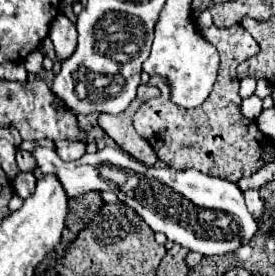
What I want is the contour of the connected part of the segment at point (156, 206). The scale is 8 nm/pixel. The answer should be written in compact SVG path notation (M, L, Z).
M37 147L31 151L37 167L43 173L55 173L69 197L87 191L113 191L123 203L133 207L143 221L153 229L167 235L169 241L183 245L201 255L225 255L249 243L257 233L257 223L249 215L243 193L227 179L211 177L195 169L175 171L173 167L155 169L145 167L121 149L105 147L93 155L85 153L77 161L63 161L53 149Z

